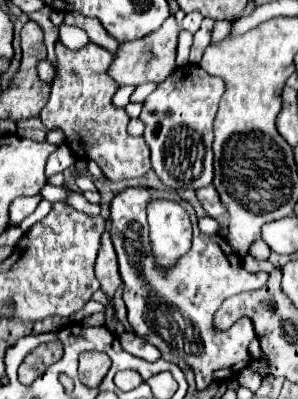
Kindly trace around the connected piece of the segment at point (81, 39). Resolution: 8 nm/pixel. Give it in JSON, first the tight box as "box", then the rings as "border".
{"box":[60,24,90,50],"border":[[[62,24],[62,26],[60,26],[60,42],[62,42],[64,46],[68,46],[70,50],[80,50],[80,48],[84,48],[90,40],[88,40],[88,36],[86,36],[86,32],[84,32],[82,28]]]}

